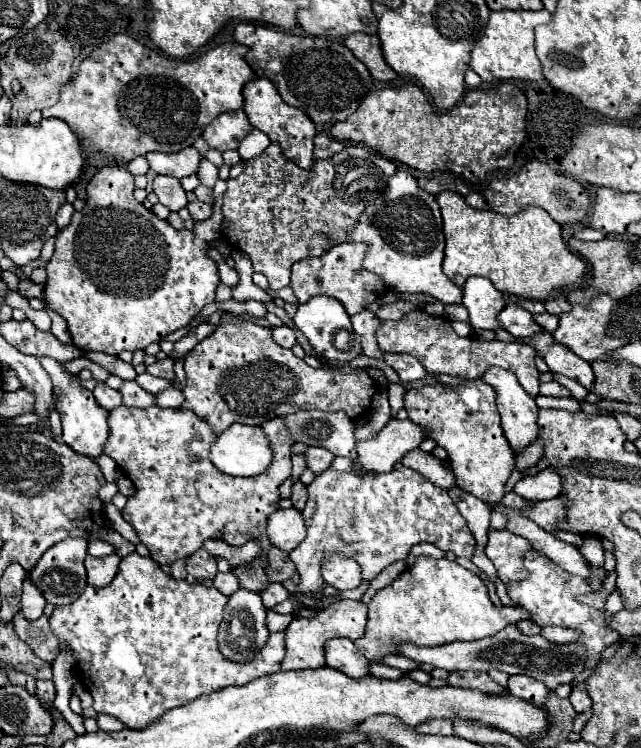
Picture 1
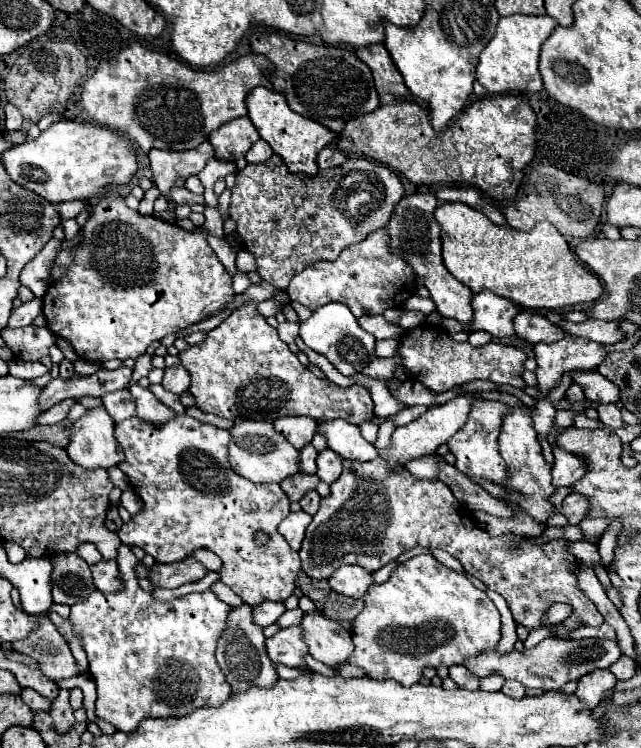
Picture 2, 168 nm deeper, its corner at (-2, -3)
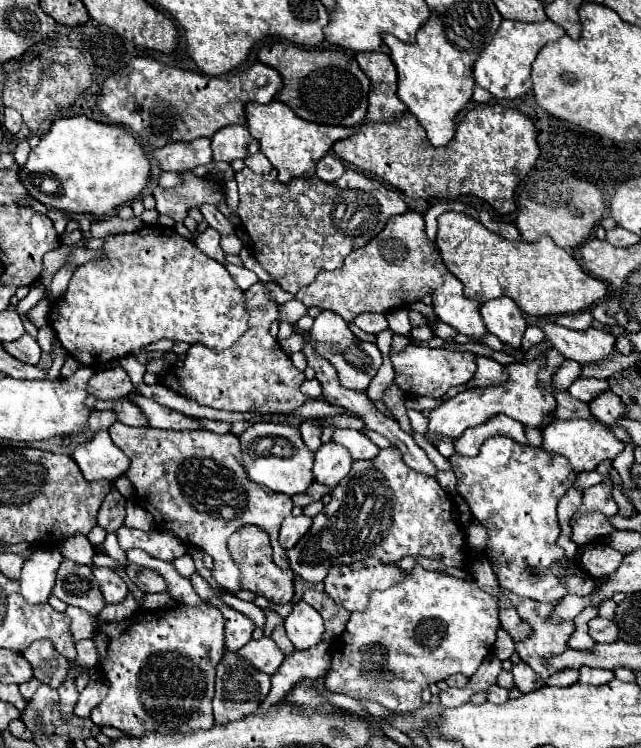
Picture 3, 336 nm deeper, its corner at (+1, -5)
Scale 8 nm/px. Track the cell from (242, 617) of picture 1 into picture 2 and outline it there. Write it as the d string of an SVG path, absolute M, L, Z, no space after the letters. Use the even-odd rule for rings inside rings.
M242 605L242 607L230 611L228 625L222 631L220 641L218 641L216 659L218 659L218 665L220 665L228 685L232 687L232 693L244 693L244 689L250 689L250 687L270 687L270 685L274 685L274 681L278 681L276 667L266 655L262 627L252 623L250 605Z

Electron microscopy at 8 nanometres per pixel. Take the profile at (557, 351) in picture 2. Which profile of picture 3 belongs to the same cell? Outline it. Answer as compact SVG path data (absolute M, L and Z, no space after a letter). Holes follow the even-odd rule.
M543 349L533 361L507 365L505 369L509 373L509 383L457 393L455 397L447 399L441 407L433 409L429 413L429 425L427 425L427 433L425 433L427 441L431 445L435 445L441 437L457 439L465 429L481 425L481 423L485 423L487 419L491 419L493 415L499 415L499 413L509 415L511 419L517 419L523 425L539 427L543 423L545 415L555 409L555 397L553 397L553 393L547 391L545 385L539 385L539 375L537 375L541 369L547 367L547 351L549 349Z

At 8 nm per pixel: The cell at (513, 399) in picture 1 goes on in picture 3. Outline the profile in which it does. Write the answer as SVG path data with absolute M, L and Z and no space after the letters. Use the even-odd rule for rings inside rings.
M505 435L487 439L481 445L481 451L477 457L463 457L457 453L449 457L455 477L457 477L457 493L469 503L473 517L489 529L487 551L491 551L491 555L499 561L499 567L493 567L499 579L499 585L517 595L531 597L531 599L545 601L545 603L555 603L567 593L559 577L553 571L549 571L549 567L555 561L567 563L563 549L555 547L555 541L561 531L557 523L557 501L575 481L575 475L567 471L567 459L565 463L551 463L551 459L553 455L547 455L547 451L543 451L541 447L523 445Z

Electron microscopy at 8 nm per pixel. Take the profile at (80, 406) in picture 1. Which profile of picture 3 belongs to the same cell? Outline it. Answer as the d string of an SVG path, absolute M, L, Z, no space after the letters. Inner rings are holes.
M107 429L95 431L89 441L77 445L71 457L75 459L87 481L115 481L129 467L129 457L111 441Z

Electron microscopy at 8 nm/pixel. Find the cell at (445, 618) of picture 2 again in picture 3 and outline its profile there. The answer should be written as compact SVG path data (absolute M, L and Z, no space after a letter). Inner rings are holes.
M415 565L395 587L373 591L365 611L351 615L345 633L337 639L337 651L331 651L331 671L323 677L325 687L353 699L373 699L389 711L415 711L421 707L421 691L429 683L463 673L471 677L481 661L493 653L499 629L499 611L493 597L477 587L475 581L463 581L439 571L427 571Z

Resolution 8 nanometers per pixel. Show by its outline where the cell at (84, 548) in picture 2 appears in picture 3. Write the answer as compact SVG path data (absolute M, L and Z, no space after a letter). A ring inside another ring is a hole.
M73 535L73 537L69 537L69 539L61 545L61 555L63 555L65 559L75 561L75 563L93 565L95 547L89 543L89 539L87 539L85 535Z

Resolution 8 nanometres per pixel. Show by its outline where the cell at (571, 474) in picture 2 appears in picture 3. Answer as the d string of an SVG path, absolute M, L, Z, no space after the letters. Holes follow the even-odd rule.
M555 419L555 421L551 421L543 429L541 447L549 453L563 455L569 461L575 475L579 475L583 471L593 471L601 461L615 459L615 455L623 451L623 443L619 439L615 439L615 435L595 419L565 419L565 421Z

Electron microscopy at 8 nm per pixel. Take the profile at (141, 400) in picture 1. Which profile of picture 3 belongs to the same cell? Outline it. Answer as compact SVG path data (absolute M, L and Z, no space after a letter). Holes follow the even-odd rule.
M133 391L129 395L129 399L143 411L143 415L149 421L149 427L159 427L159 429L199 429L199 423L183 413L171 411L155 401L151 401L149 397L143 397L141 393Z

